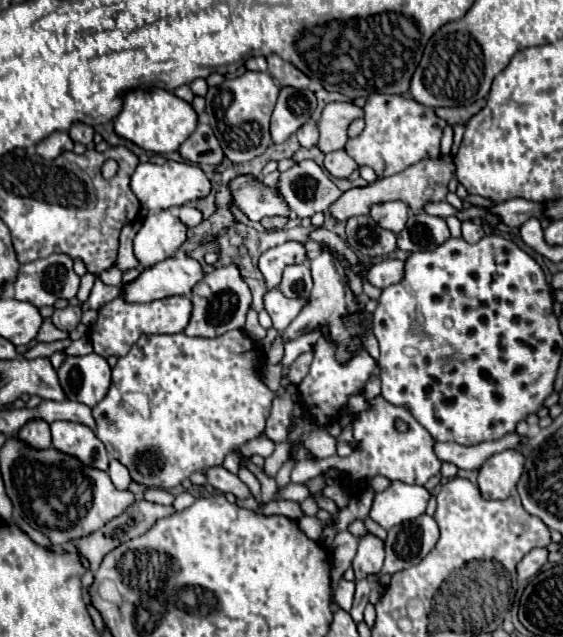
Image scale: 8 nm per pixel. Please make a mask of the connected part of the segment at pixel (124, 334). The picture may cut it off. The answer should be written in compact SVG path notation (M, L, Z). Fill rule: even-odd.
M122 296L114 298L112 302L104 304L98 310L96 324L90 326L90 342L94 346L94 352L108 358L108 356L126 356L132 348L132 344L142 334L178 334L184 332L186 324L190 322L192 302L186 296L170 296L162 300L154 300L148 304L132 304L126 302Z

